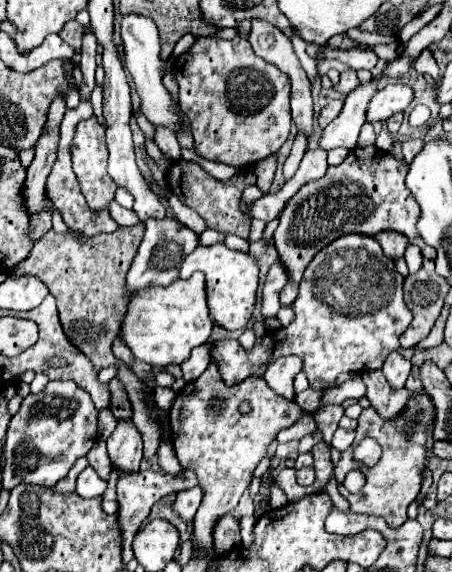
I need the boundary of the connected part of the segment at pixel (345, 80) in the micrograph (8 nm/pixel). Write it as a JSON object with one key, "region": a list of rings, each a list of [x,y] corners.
{"region":[[[346,69],[344,73],[340,73],[340,83],[334,85],[334,91],[338,93],[348,93],[352,91],[356,85],[358,85],[358,77],[356,77],[356,71],[354,69]]]}

